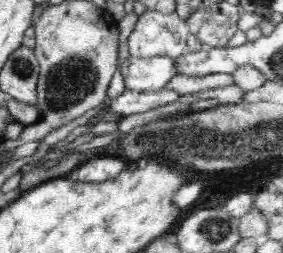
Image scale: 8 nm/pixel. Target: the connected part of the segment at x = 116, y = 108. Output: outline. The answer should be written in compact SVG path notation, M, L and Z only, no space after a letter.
M169 87L141 93L126 89L116 98L108 100L106 108L109 112L127 117L128 115L144 113L148 110L175 103L180 98L182 98L182 94Z

